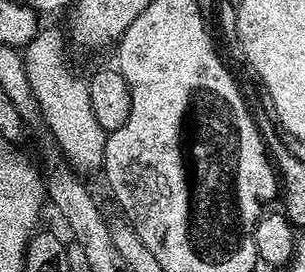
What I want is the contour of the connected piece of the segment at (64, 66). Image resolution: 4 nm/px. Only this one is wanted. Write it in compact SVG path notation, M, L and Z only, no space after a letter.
M54 27L48 28L47 31L46 28L39 30L30 46L25 48L28 81L42 110L45 127L62 150L63 160L78 173L84 173L86 170L97 172L102 165L108 133L100 129L100 124L92 113L92 101L88 101L86 88L87 80L81 79L66 60L67 36L63 35Z

